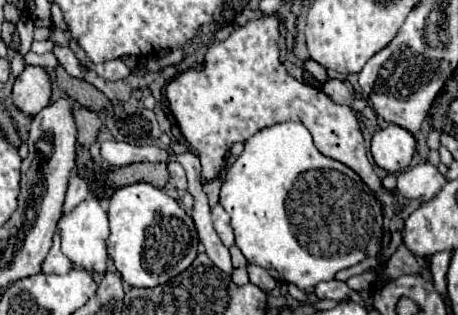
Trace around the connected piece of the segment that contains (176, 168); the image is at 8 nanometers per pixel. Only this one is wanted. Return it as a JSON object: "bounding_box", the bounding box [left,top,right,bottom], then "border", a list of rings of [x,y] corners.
{"bounding_box":[168,162,186,190],"border":[[[168,162],[168,172],[180,190],[186,190],[186,174],[178,162]]]}

